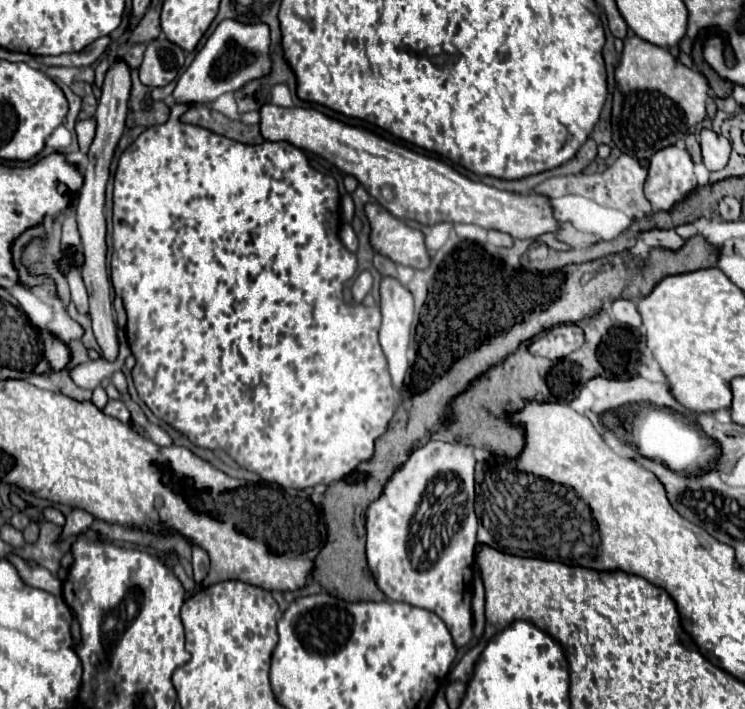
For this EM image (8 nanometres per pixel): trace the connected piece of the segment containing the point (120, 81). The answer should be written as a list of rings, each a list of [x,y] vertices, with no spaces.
[[[115,62],[115,66],[107,72],[105,82],[103,82],[103,92],[99,98],[99,108],[97,108],[97,134],[95,140],[89,148],[89,164],[83,172],[85,184],[79,192],[77,200],[77,210],[75,210],[75,220],[79,226],[81,234],[81,254],[85,256],[83,260],[83,280],[87,286],[89,294],[89,316],[93,320],[93,332],[95,338],[103,350],[103,358],[113,362],[119,352],[117,344],[117,326],[113,322],[113,304],[109,296],[109,274],[107,274],[107,226],[105,226],[105,184],[109,178],[109,164],[113,150],[125,130],[125,118],[127,118],[127,100],[129,100],[129,90],[131,90],[131,72],[123,62]]]

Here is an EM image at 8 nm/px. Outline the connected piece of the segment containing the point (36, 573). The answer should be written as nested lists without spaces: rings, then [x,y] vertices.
[[[7,554],[7,560],[17,568],[19,576],[25,580],[25,584],[33,586],[33,588],[41,588],[45,592],[51,592],[51,594],[61,594],[61,580],[55,578],[47,568],[43,566],[35,566],[31,568],[21,556],[17,554]]]

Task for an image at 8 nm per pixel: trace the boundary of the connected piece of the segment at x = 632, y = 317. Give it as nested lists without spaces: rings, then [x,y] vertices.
[[[619,298],[619,300],[615,300],[615,302],[611,304],[611,310],[613,310],[613,314],[615,314],[623,324],[627,324],[627,326],[631,326],[631,328],[639,328],[639,326],[643,324],[641,314],[639,314],[635,302],[629,302],[629,300]]]

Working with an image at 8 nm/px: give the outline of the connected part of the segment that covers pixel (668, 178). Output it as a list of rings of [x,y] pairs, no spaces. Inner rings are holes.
[[[663,148],[649,164],[645,196],[655,212],[669,212],[697,188],[693,160],[685,148]]]

